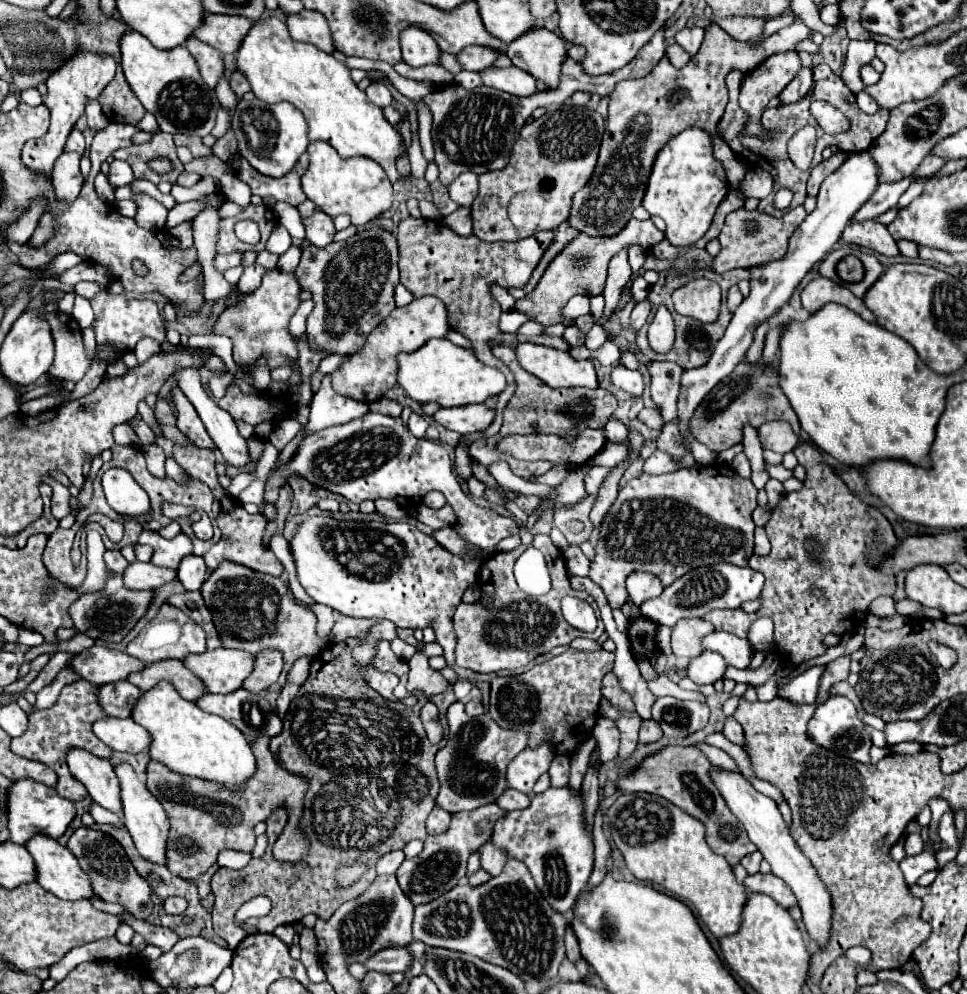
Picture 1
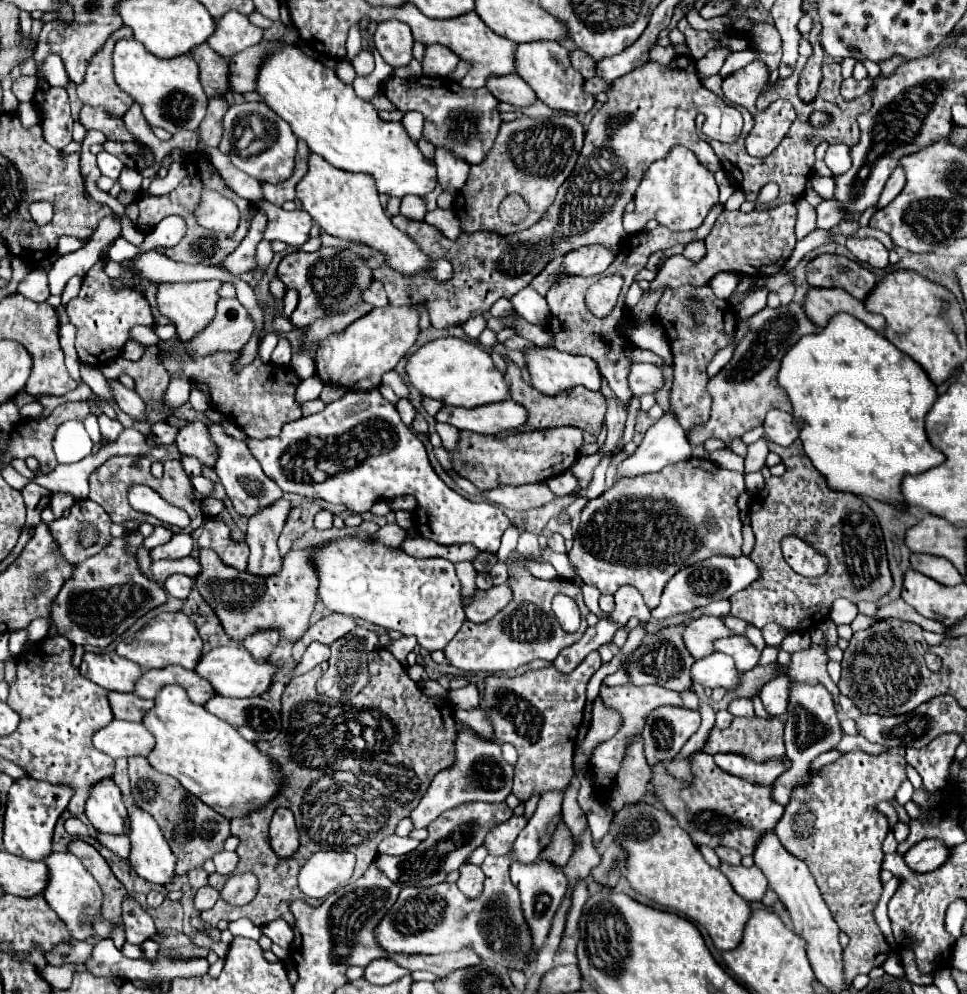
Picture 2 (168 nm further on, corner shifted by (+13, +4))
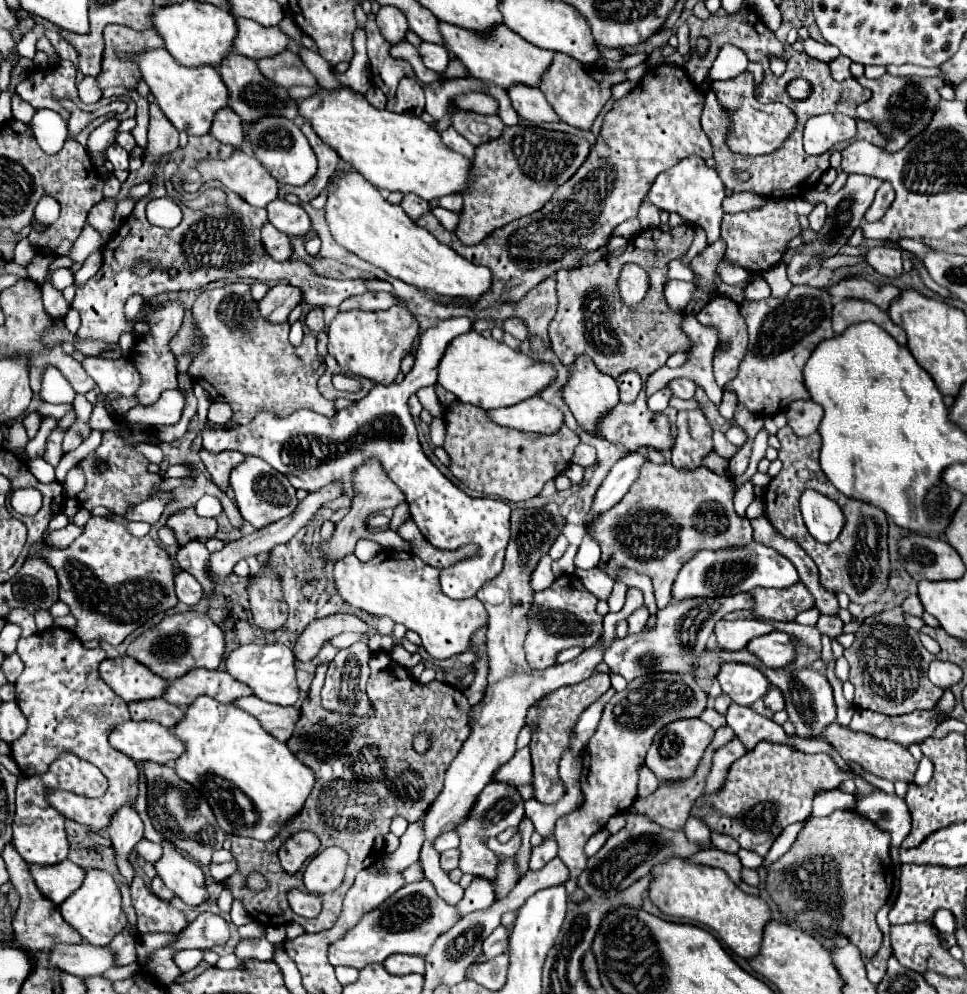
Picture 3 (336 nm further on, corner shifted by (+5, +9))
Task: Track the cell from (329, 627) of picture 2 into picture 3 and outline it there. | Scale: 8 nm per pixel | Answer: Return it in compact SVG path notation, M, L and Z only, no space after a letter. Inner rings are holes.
M332 614L328 618L314 620L312 624L308 624L308 628L300 634L296 642L296 648L294 648L296 658L298 660L314 658L324 642L328 642L332 636L338 636L342 632L366 634L368 624L354 614Z

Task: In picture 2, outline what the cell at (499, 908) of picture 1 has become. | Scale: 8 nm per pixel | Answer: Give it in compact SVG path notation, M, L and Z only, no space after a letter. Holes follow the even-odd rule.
M558 791L544 793L534 817L513 843L512 853L502 857L488 855L484 859L482 869L486 873L486 881L484 891L478 899L462 897L456 883L404 887L398 895L396 905L386 911L386 917L382 917L382 921L374 929L378 947L382 947L386 955L436 955L470 947L482 957L482 961L494 961L502 969L524 969L528 953L532 951L532 937L522 917L520 893L512 885L508 871L513 861L524 860L524 863L531 863L539 856L542 851L542 833L546 831L546 825L552 821L552 817L558 815L562 797L564 793Z

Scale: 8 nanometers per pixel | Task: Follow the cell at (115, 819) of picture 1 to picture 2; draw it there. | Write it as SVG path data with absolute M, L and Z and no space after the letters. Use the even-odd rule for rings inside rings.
M100 833L98 837L110 851L120 855L122 859L128 859L128 855L130 855L130 839L126 835L102 835Z

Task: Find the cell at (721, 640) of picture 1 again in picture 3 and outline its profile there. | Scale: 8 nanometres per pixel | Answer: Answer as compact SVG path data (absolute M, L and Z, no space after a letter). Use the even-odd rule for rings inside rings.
M770 632L748 642L746 650L768 668L782 668L794 660L794 644L784 632Z

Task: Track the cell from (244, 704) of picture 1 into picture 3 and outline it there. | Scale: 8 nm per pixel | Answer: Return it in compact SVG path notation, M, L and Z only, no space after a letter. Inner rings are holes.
M256 696L238 698L238 700L234 700L234 706L252 714L260 722L260 726L280 742L286 742L292 736L294 724L300 718L298 708L270 704L270 702L264 702L260 698L256 698Z

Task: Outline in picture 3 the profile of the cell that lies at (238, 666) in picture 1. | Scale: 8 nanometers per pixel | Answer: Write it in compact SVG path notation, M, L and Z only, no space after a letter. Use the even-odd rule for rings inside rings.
M246 644L238 646L226 656L226 672L238 680L244 682L254 696L274 702L280 706L292 706L298 700L298 684L294 676L294 652L286 648L284 644L272 644L272 646L258 646L258 644Z

